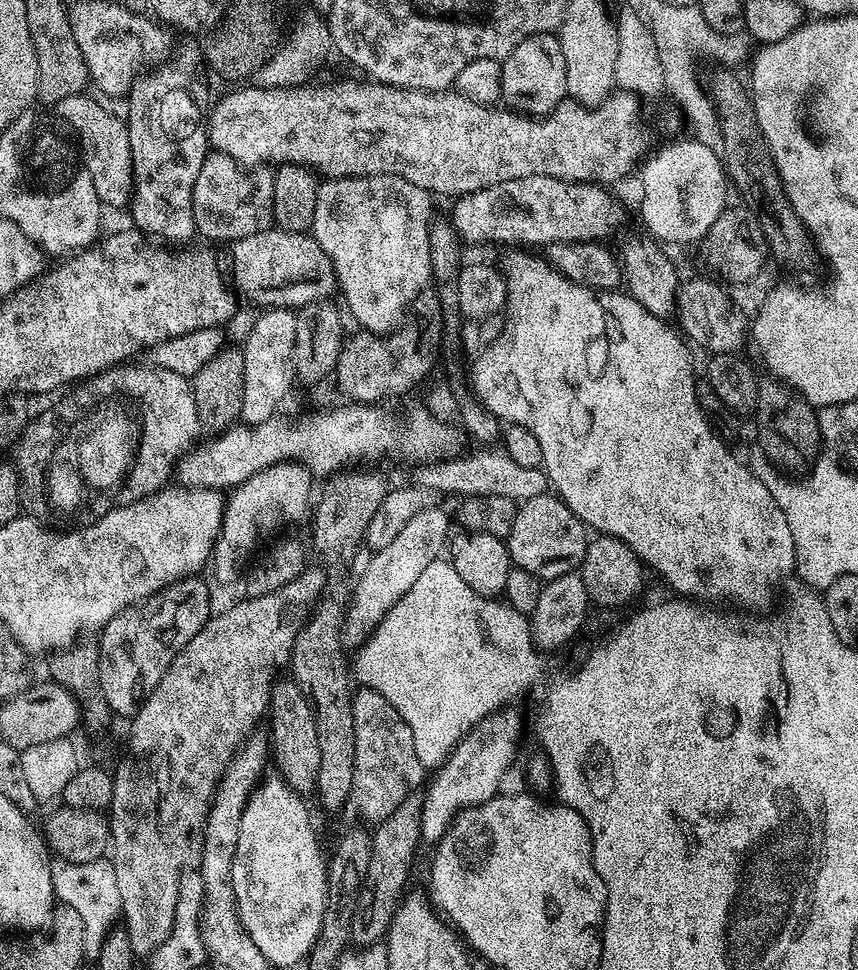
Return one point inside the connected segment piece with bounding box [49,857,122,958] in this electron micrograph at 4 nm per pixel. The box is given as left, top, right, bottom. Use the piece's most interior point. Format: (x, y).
(89, 888)

